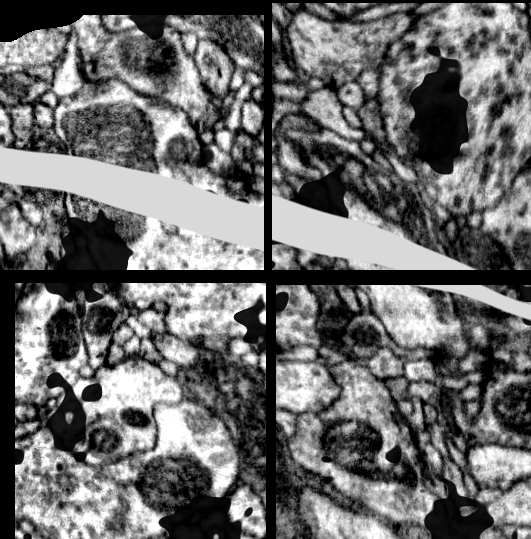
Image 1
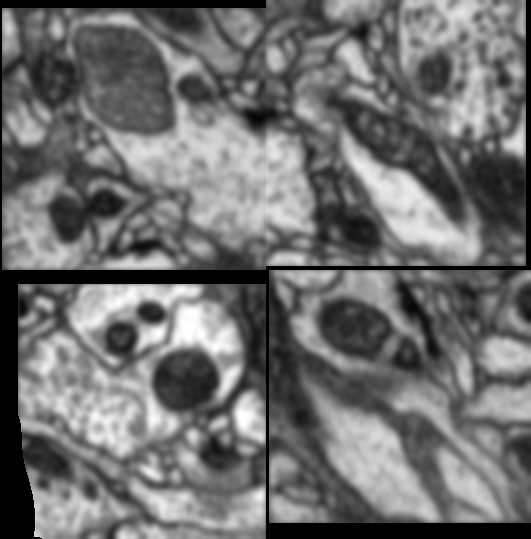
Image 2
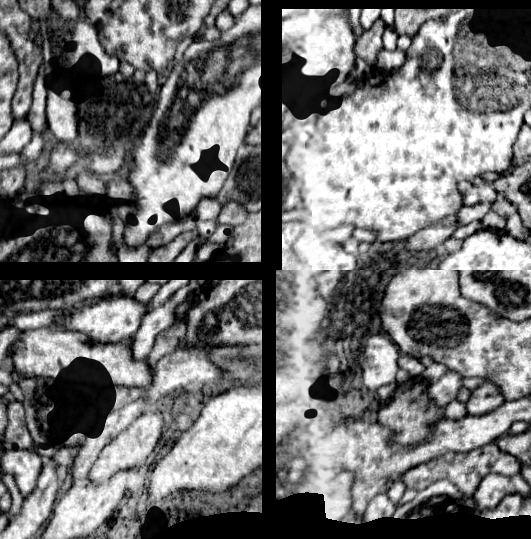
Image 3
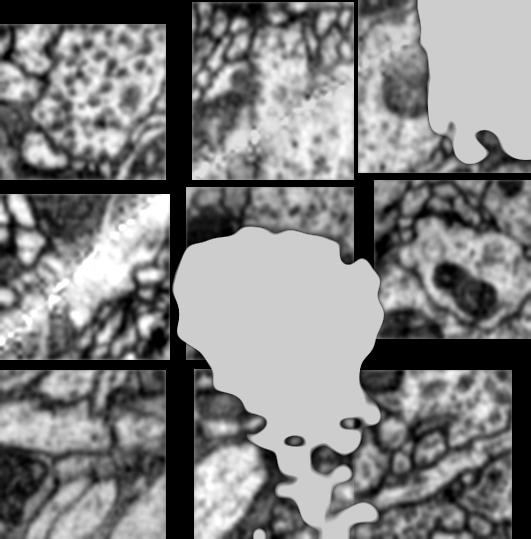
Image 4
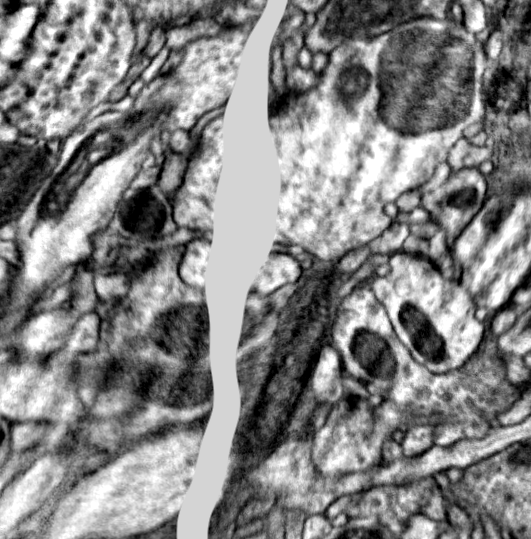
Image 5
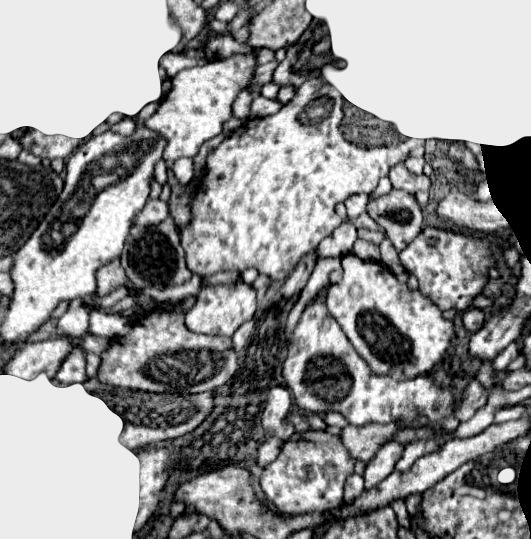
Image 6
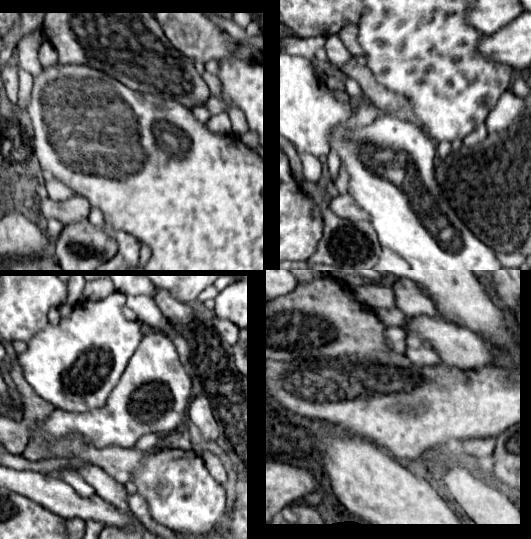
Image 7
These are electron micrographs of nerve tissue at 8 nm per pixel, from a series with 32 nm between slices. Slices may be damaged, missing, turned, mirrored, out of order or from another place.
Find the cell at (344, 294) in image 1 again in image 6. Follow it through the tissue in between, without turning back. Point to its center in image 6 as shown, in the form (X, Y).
(155, 211)

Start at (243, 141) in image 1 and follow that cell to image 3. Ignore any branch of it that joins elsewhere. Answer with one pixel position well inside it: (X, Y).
(370, 43)

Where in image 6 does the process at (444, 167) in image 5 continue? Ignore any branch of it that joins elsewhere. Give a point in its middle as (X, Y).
(385, 185)

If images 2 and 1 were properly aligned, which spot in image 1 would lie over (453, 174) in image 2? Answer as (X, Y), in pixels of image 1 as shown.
(439, 242)

